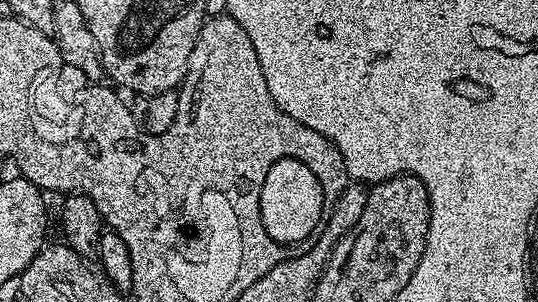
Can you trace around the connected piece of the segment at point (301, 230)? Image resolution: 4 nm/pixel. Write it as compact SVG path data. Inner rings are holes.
M279 159L270 166L259 192L259 214L270 238L285 246L307 241L319 227L326 210L317 175L300 159Z

